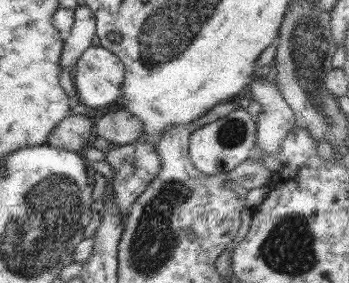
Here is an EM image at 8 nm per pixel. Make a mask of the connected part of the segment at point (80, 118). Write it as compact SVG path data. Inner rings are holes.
M70 115L61 120L47 137L49 147L82 153L94 141L93 118L85 115Z

